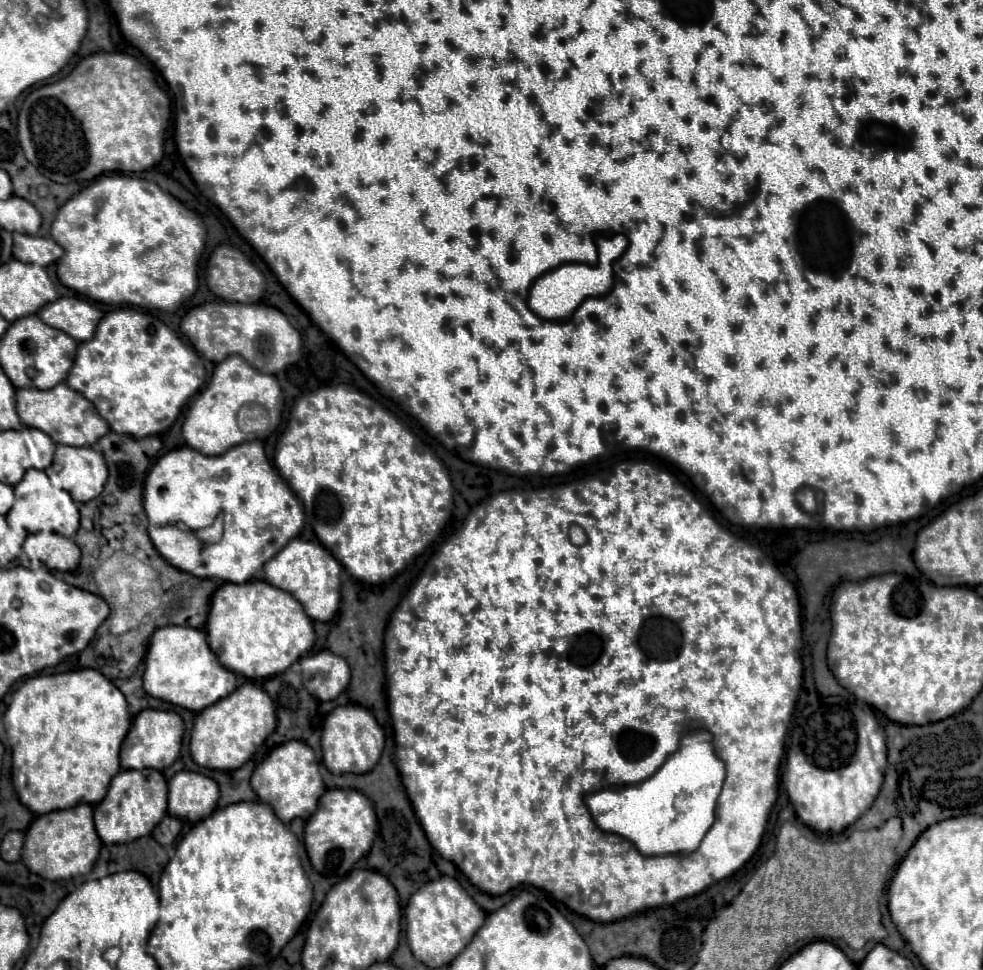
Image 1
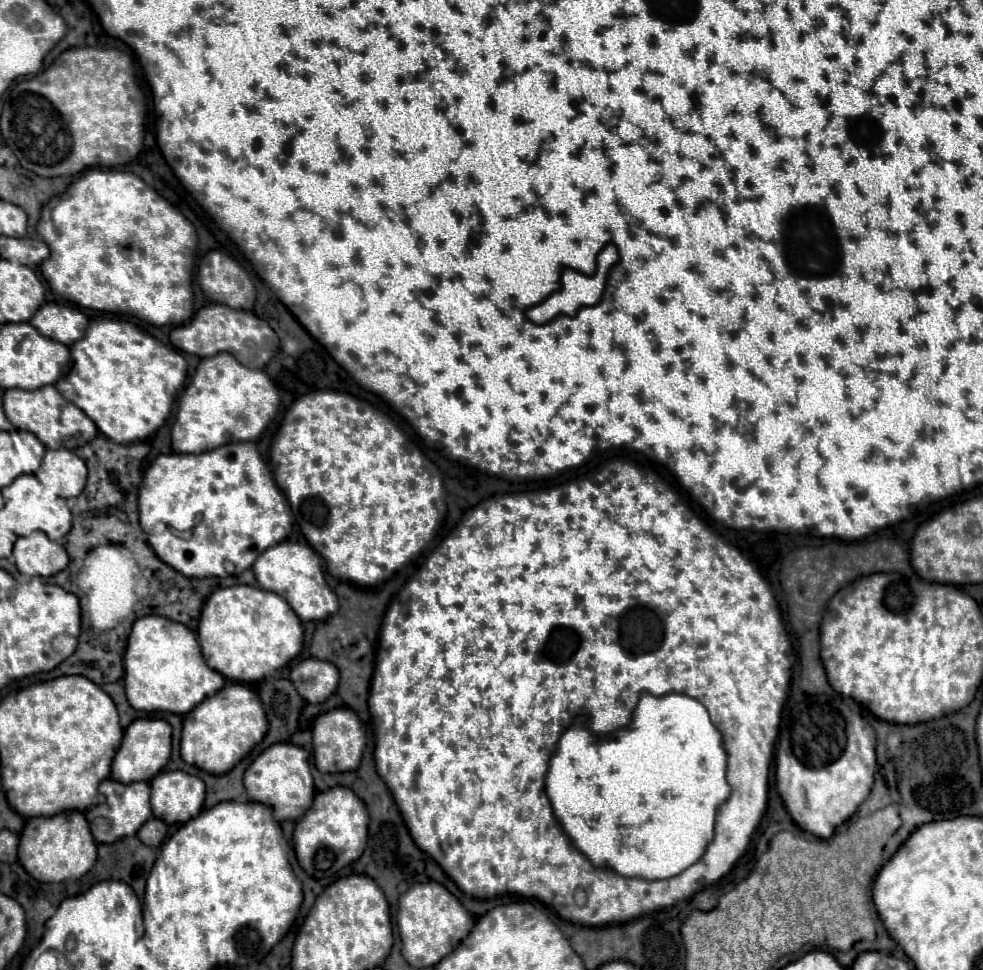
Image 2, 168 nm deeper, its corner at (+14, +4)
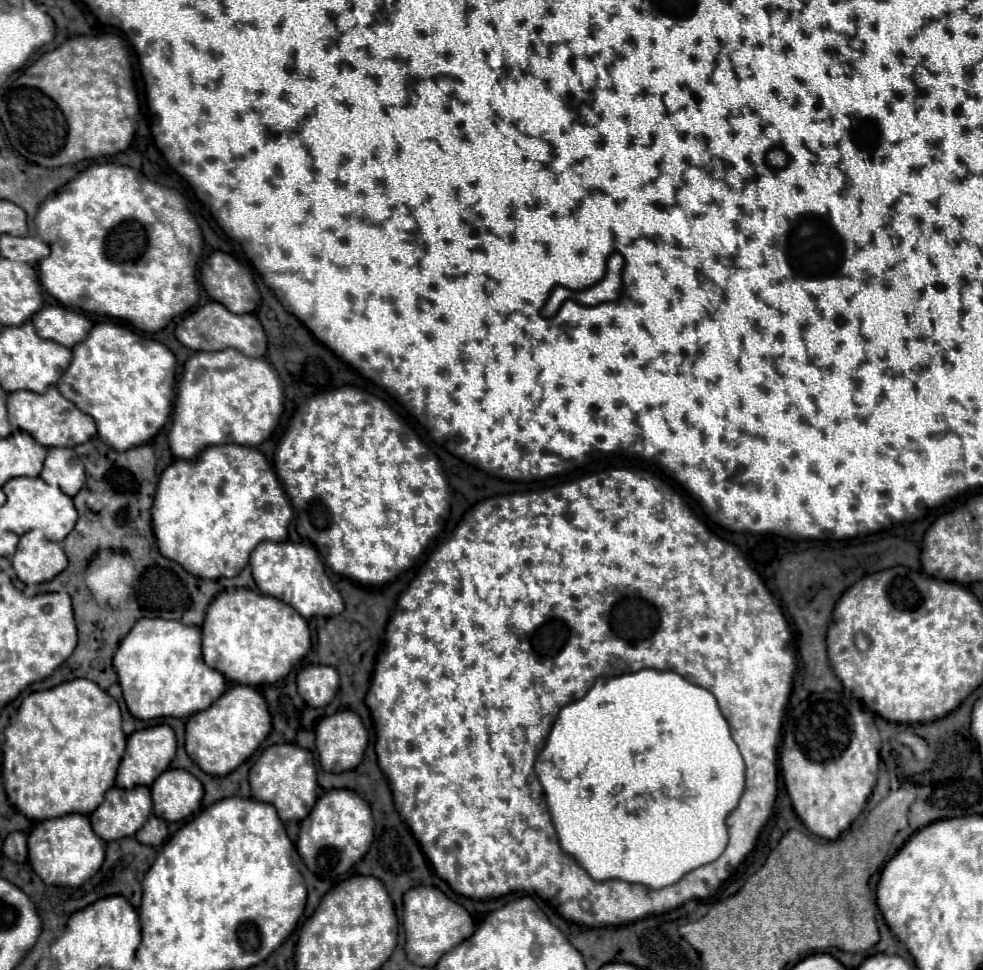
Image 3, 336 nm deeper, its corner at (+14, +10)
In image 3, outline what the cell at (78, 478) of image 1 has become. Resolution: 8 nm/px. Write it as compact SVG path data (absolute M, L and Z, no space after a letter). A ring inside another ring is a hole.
M62 447L48 449L48 457L44 461L40 477L48 485L58 485L70 497L74 497L86 481L80 457L72 449L62 449Z

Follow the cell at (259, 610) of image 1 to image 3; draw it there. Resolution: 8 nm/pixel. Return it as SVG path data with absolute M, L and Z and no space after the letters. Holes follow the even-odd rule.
M250 589L222 591L208 607L202 625L204 661L228 681L240 685L264 685L284 679L310 649L310 629L296 609Z

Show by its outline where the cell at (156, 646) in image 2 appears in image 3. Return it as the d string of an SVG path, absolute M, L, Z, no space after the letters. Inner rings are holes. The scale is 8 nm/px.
M138 619L114 653L112 665L118 673L126 707L134 719L190 717L208 709L224 691L226 679L202 661L200 627L188 627L180 621Z

